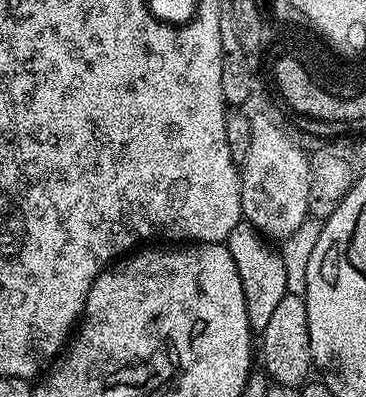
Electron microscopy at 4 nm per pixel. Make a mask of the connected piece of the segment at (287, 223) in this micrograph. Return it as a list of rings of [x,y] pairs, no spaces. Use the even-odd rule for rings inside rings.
[[[253,113],[251,120],[250,152],[246,152],[246,160],[239,167],[242,218],[265,238],[283,240],[298,232],[310,216],[308,197],[312,177],[308,171],[309,162],[293,149],[289,132],[274,119]]]

